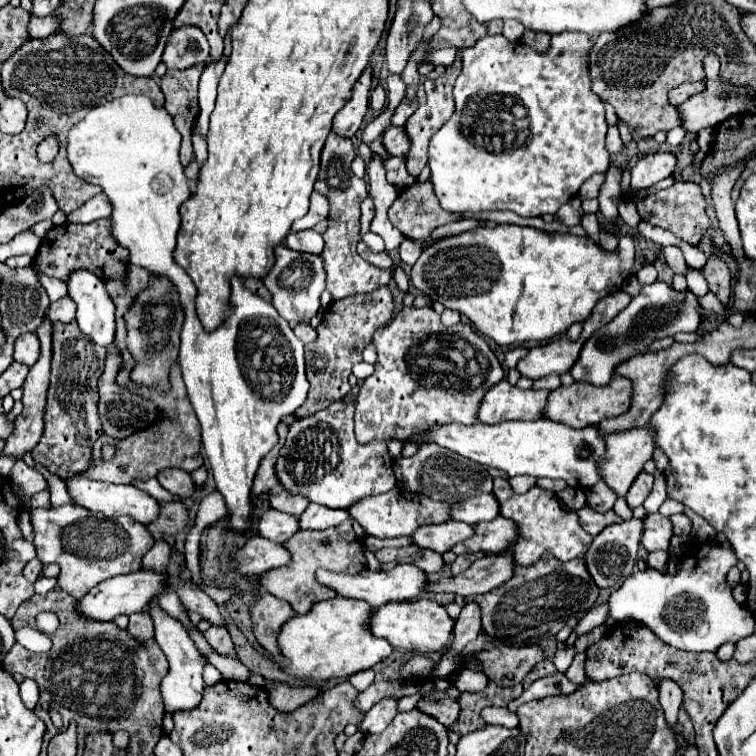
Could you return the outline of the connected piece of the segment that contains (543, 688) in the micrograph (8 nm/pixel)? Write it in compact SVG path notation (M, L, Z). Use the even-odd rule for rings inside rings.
M555 673L555 675L551 675L551 677L537 679L521 697L513 699L507 707L509 707L511 711L517 711L517 707L523 705L523 703L527 703L527 701L541 699L541 697L549 697L549 695L561 695L561 693L567 695L567 693L573 693L575 689L577 689L577 685L571 683L571 681L567 681L565 675Z

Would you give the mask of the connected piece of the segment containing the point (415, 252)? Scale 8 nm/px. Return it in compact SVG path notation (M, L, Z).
M405 239L405 241L401 243L401 247L399 247L401 263L403 263L403 265L413 265L413 263L417 261L417 257L421 255L421 251L423 251L423 249L421 249L421 245L419 245L419 243Z

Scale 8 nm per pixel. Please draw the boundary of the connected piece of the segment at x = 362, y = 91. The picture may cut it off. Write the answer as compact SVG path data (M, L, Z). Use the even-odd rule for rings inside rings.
M371 67L365 69L365 73L359 77L359 81L355 81L353 85L353 95L347 101L347 105L335 115L333 119L333 131L345 137L353 137L363 121L363 115L369 107L369 93L371 93L371 77L373 71Z

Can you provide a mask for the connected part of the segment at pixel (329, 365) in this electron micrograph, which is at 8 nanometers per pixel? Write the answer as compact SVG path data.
M379 287L367 295L353 295L341 301L333 301L317 327L317 341L307 345L307 379L311 383L307 403L299 407L297 417L313 415L321 409L327 409L331 403L339 401L343 395L351 391L347 379L351 375L351 367L361 361L361 351L371 343L375 329L387 325L393 317L393 293L389 287Z

